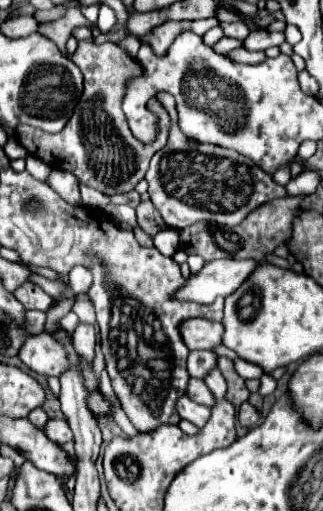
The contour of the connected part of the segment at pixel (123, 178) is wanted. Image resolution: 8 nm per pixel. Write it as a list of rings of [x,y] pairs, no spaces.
[[[92,40],[78,42],[76,52],[72,54],[72,62],[84,74],[84,94],[76,104],[76,110],[62,132],[48,134],[40,128],[18,126],[16,140],[28,150],[28,154],[48,162],[72,162],[72,164],[48,164],[52,168],[68,170],[78,176],[78,180],[86,186],[100,190],[102,194],[122,194],[134,190],[134,186],[144,178],[148,170],[148,162],[154,152],[166,146],[168,138],[168,114],[160,106],[158,100],[150,100],[150,112],[158,118],[158,136],[154,142],[140,142],[130,132],[124,112],[120,108],[124,96],[124,78],[128,74],[136,74],[140,66],[116,44],[94,44]]]

